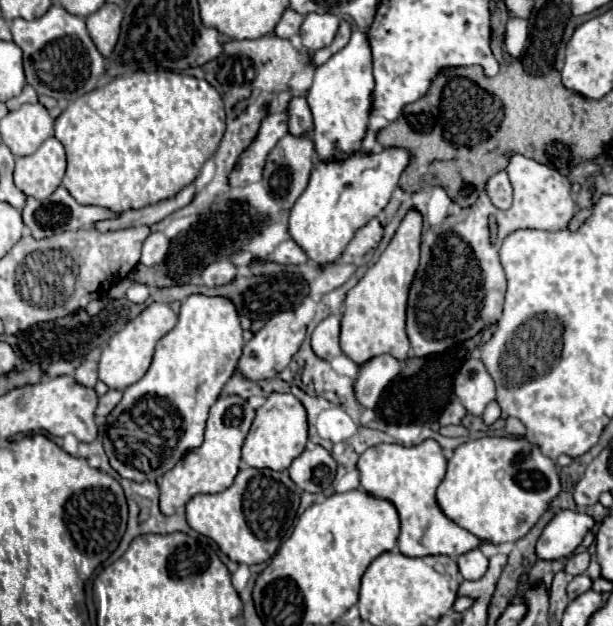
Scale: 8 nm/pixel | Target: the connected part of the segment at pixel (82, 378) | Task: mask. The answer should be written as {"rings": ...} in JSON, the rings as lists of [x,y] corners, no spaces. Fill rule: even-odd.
{"rings":[[[95,360],[83,362],[83,364],[75,370],[75,378],[77,378],[79,384],[93,388],[93,386],[97,384],[97,362],[95,362]]]}

